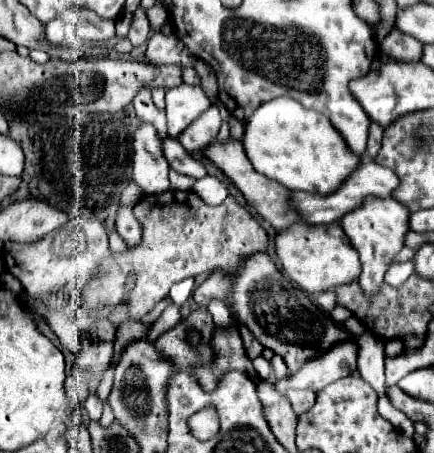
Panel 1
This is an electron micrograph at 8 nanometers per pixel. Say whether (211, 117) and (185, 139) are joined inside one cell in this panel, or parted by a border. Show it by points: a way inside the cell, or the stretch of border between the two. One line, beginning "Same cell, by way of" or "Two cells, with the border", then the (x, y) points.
Same cell, by way of (185, 137)

